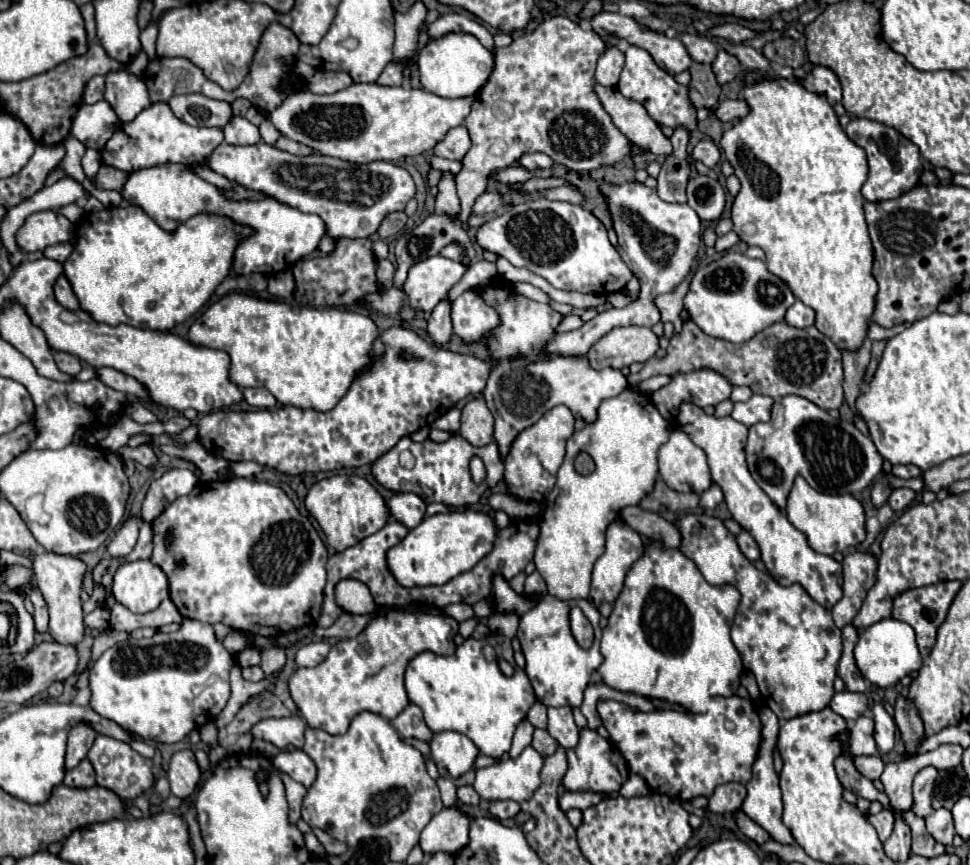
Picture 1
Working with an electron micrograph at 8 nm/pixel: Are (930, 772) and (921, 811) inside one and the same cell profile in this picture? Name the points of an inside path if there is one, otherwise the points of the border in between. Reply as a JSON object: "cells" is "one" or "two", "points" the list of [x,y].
{"cells":"one","points":[[926,791]]}

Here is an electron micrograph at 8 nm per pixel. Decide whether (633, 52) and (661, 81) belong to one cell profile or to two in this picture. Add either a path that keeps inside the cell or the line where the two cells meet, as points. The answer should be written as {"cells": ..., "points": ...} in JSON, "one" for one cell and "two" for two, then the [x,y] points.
{"cells":"one","points":[[641,65],[653,86]]}

